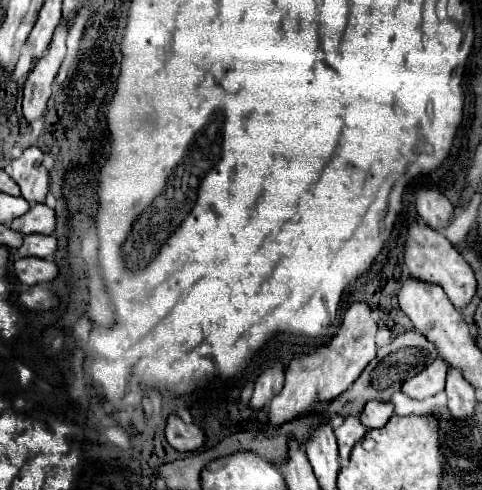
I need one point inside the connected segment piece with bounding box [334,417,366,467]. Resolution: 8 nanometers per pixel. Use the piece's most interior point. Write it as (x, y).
(350, 431)

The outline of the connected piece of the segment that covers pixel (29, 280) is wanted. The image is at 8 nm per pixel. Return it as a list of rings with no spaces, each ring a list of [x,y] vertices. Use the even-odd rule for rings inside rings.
[[[24,257],[14,261],[14,279],[24,285],[36,285],[42,281],[52,281],[58,275],[58,267],[50,259]]]

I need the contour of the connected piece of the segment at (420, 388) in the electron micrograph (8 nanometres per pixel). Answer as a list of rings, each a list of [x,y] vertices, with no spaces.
[[[436,359],[430,363],[424,371],[414,375],[402,385],[402,391],[410,395],[412,399],[426,399],[432,397],[440,391],[444,391],[446,385],[446,375],[448,375],[448,363],[444,359]]]

